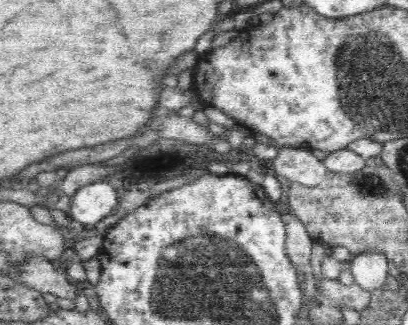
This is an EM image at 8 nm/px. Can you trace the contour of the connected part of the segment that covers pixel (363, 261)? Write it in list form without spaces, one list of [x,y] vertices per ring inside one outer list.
[[[373,250],[362,252],[348,261],[354,283],[369,291],[376,290],[385,283],[387,265],[387,257]]]

